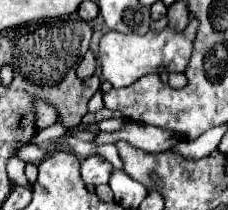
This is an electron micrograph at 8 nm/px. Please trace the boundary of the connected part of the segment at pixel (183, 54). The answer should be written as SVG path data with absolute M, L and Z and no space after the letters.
M192 20L184 32L170 32L164 28L160 34L118 34L118 32L108 32L100 40L100 70L104 80L108 80L114 88L130 86L134 80L152 74L152 72L184 72L186 62L192 52L192 40L196 34L196 20Z

